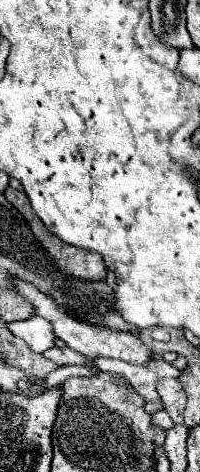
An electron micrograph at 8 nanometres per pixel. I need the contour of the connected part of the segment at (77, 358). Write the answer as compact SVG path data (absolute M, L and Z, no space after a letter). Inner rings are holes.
M54 346L54 348L46 350L44 356L48 360L54 360L54 364L58 364L58 366L62 366L62 364L86 364L86 358L80 352L74 352L72 348L68 348L68 346L62 346L62 348Z

